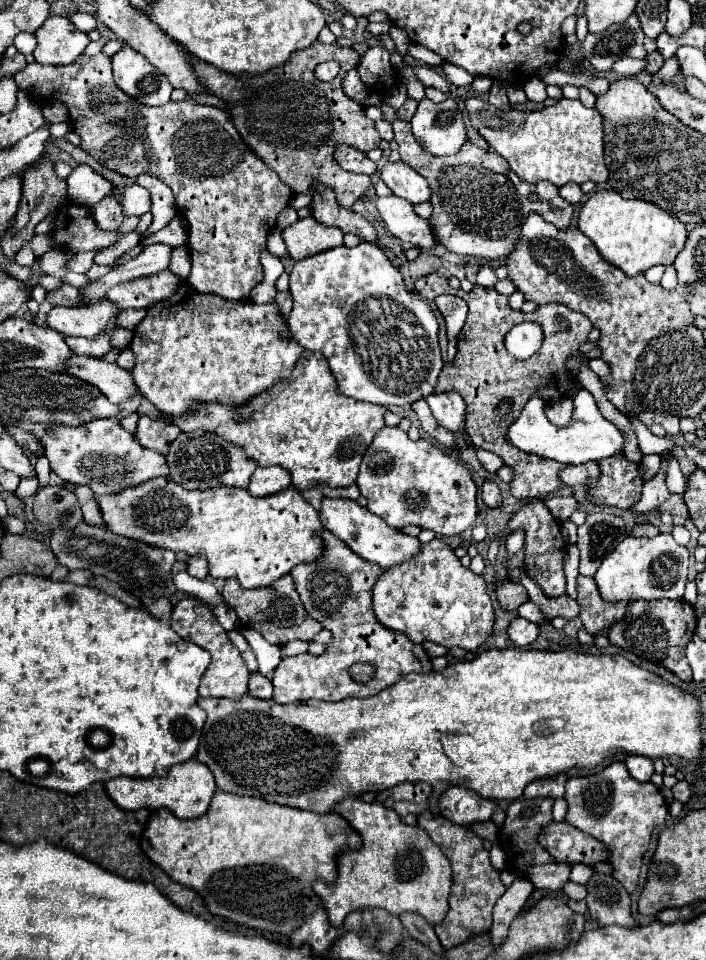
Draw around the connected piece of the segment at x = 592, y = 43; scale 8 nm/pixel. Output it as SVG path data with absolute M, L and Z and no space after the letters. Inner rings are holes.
M631 14L625 22L609 26L601 34L587 34L579 44L579 60L589 62L591 66L613 66L619 58L645 58L643 48L645 34L639 26L637 14Z

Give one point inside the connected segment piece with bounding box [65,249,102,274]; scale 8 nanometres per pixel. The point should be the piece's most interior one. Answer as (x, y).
(81, 264)

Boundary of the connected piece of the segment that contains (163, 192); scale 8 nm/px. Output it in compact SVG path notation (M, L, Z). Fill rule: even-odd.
M143 174L137 178L137 184L147 188L151 194L151 214L153 214L153 226L149 234L165 228L177 214L173 192L167 184L161 184L159 178L153 178L149 174Z

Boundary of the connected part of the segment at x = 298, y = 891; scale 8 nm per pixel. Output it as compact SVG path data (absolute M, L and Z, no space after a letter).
M215 790L205 816L193 820L179 820L167 808L153 810L141 836L143 852L175 882L195 890L211 914L237 926L281 936L289 936L297 930L321 904L317 894L311 890L311 882L333 882L337 878L337 852L343 846L355 848L359 842L359 834L337 812L317 814L295 810L261 798L243 798L221 790Z

